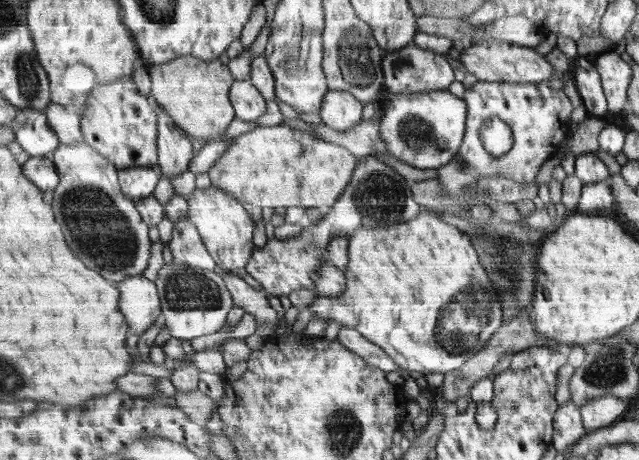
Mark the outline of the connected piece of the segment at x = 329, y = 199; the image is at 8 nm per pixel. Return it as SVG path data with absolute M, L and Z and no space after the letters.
M287 125L257 126L249 132L237 136L233 145L225 151L209 171L212 185L231 193L239 202L258 205L259 207L303 207L327 209L340 201L343 191L351 183L355 168L359 163L358 157L341 144L327 142L301 129Z

